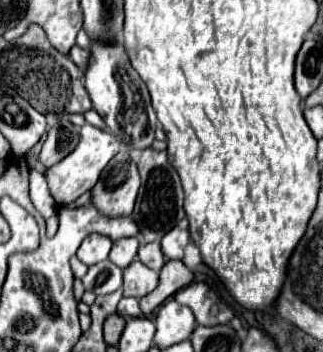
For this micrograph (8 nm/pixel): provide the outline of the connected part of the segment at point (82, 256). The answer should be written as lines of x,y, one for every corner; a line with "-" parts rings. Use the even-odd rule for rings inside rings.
89,234
79,250
77,250
77,256
81,262
85,262
87,266
91,264
97,264
101,260
105,260
109,256
109,250
111,250
111,238
109,236
103,236
103,234

